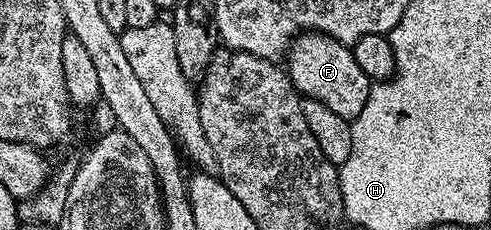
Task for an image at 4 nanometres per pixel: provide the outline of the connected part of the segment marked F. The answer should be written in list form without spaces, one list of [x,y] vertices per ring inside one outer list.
[[[306,31],[292,42],[292,49],[287,73],[298,94],[305,93],[301,95],[314,101],[322,101],[324,105],[331,107],[331,111],[335,111],[335,115],[346,119],[357,117],[359,111],[363,111],[369,98],[371,79],[359,67],[350,46]]]

